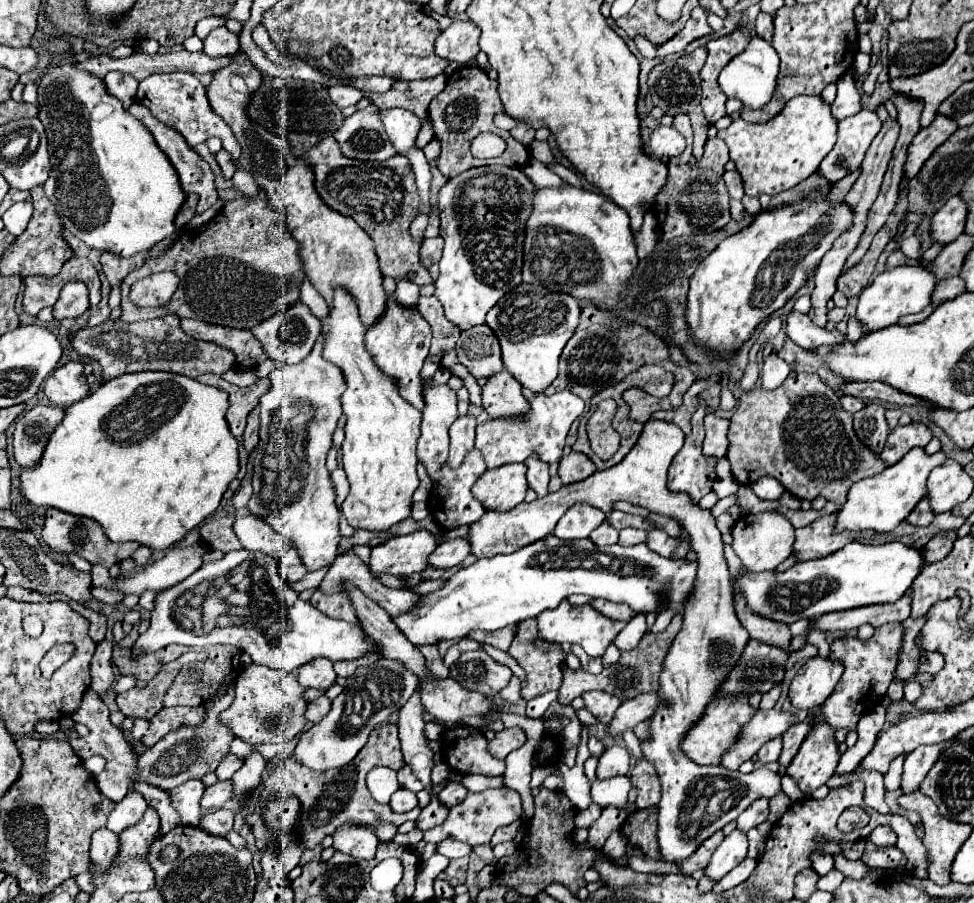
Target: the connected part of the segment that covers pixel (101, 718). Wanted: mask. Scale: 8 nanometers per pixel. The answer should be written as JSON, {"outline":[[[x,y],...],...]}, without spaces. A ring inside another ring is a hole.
{"outline":[[[92,690],[84,694],[84,700],[80,708],[72,714],[72,720],[76,720],[78,724],[86,724],[90,728],[90,734],[71,739],[70,746],[80,758],[90,758],[92,754],[102,754],[106,758],[106,770],[96,776],[96,786],[100,788],[100,792],[104,792],[104,796],[108,796],[114,802],[120,802],[130,788],[130,778],[132,772],[136,772],[136,760],[140,756],[134,752],[134,746],[124,738],[124,732],[110,722],[110,710],[102,700],[98,700],[98,696]]]}

